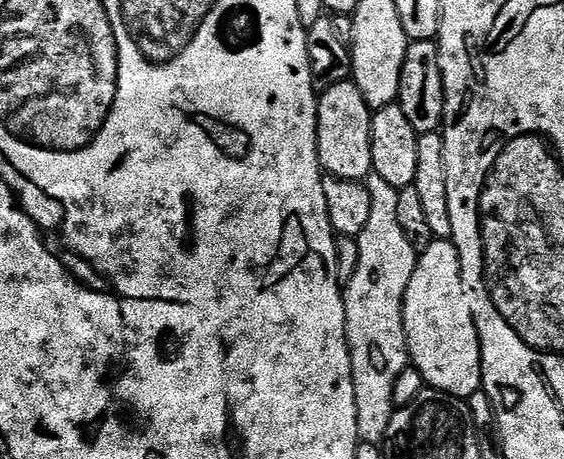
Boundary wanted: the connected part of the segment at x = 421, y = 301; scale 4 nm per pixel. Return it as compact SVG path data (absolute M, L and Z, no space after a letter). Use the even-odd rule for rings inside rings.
M434 238L426 248L420 249L417 265L411 274L411 282L407 282L403 322L412 367L417 368L424 383L432 391L445 392L448 396L455 396L463 401L468 401L470 396L482 391L481 339L477 336L469 299L465 297L461 281L461 259L452 239Z

